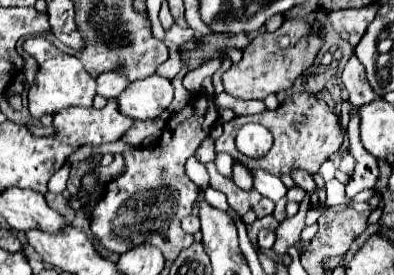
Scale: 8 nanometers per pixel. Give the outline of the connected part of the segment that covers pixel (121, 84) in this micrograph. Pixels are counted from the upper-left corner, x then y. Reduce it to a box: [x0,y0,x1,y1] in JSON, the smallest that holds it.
[97,72,129,100]

